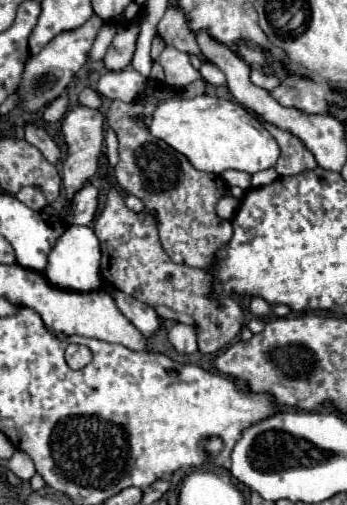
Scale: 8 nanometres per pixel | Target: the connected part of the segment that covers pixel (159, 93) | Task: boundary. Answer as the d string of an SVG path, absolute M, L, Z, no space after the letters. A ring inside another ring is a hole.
M198 79L190 83L186 89L170 89L162 83L148 81L148 89L138 101L132 103L114 101L110 105L106 119L108 119L108 127L118 135L118 155L120 155L114 167L114 177L124 193L138 197L148 211L156 213L154 217L156 217L162 249L174 263L198 267L198 269L210 269L210 265L214 263L212 261L214 251L226 245L228 239L232 237L230 221L224 221L216 215L216 203L224 197L226 183L218 175L210 175L194 169L182 153L176 153L164 141L152 137L148 129L142 127L144 123L138 121L138 117L148 117L154 111L156 103L168 99L172 93L178 93L182 97L202 95L204 81ZM124 115L126 119L130 119L130 125L136 127L124 127Z

